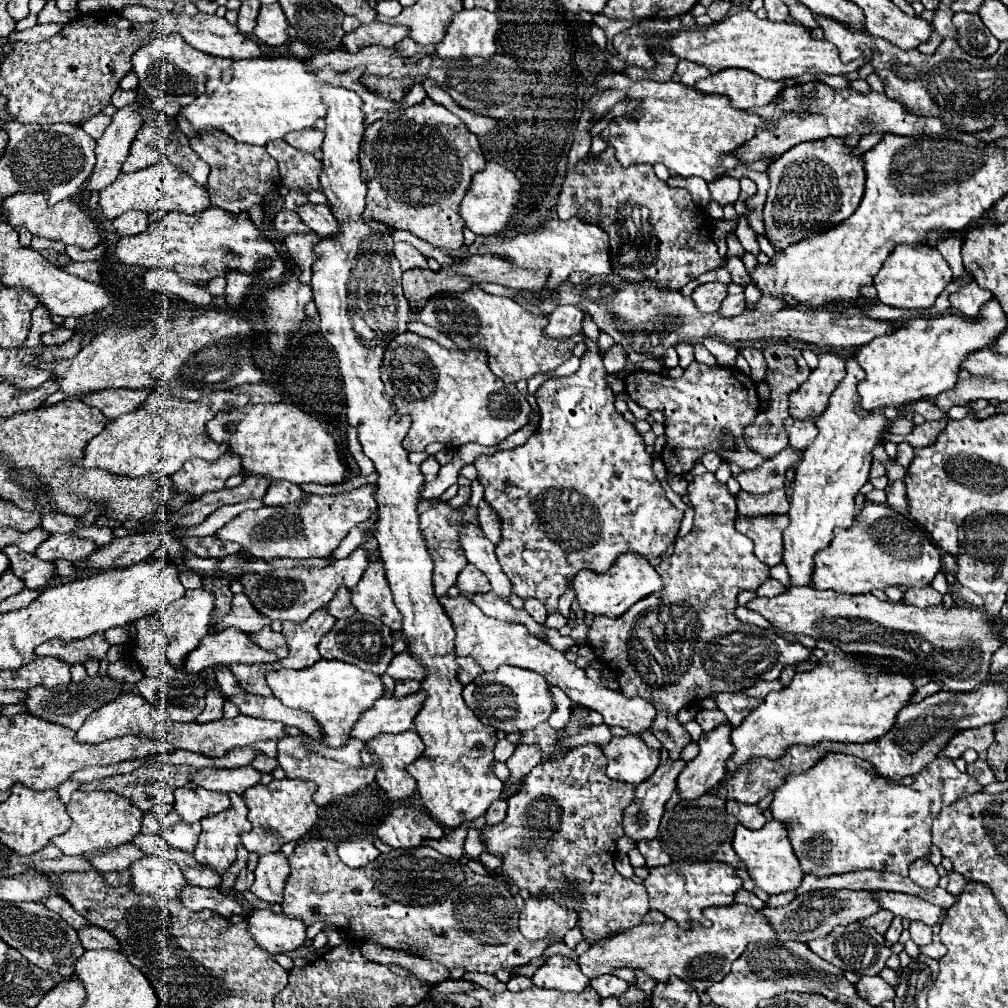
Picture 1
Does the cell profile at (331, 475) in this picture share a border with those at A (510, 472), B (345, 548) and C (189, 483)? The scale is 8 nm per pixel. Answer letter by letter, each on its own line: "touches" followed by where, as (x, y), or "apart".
A: apart
B: apart
C: touches (239, 457)

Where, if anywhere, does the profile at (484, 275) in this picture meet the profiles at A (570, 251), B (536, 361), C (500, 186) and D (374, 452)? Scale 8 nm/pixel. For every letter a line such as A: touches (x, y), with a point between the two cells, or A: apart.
A: touches (518, 266)
B: touches (450, 293)
C: apart
D: touches (403, 290)

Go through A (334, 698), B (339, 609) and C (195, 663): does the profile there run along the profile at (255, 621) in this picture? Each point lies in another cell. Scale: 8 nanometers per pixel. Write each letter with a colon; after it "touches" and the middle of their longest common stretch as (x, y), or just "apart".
A: apart
B: apart
C: touches (229, 627)

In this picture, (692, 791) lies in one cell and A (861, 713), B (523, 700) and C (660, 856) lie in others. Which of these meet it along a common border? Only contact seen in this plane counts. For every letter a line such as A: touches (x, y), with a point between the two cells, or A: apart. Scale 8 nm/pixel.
A: touches (734, 748)
B: apart
C: apart

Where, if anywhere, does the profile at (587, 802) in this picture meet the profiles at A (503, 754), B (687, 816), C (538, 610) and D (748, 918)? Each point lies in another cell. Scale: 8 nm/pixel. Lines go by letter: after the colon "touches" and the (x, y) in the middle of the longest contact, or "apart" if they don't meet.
A: apart
B: apart
C: apart
D: touches (615, 932)

